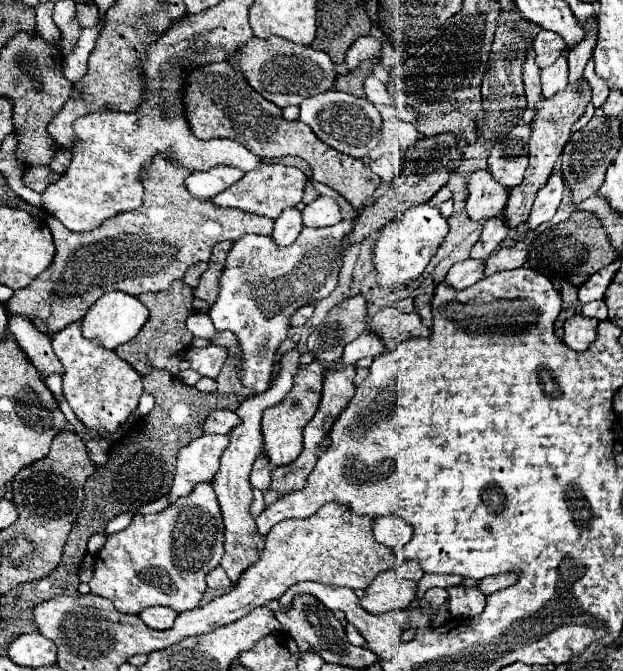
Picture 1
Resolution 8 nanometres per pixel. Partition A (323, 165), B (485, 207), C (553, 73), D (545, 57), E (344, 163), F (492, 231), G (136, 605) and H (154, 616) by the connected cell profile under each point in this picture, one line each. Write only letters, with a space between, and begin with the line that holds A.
A E
B
C
D
F
G
H

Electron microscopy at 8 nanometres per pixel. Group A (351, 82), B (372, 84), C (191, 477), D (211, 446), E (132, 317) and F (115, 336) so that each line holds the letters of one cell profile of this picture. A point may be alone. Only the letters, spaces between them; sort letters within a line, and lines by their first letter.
A
B
C D
E F

